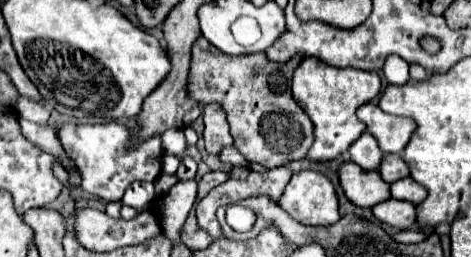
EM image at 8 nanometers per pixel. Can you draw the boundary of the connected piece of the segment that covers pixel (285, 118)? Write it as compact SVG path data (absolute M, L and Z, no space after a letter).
M200 36L192 46L186 92L202 106L216 102L226 110L234 146L248 162L278 168L292 160L302 160L314 142L312 120L294 102L290 90L292 74L302 58L304 54L296 54L288 62L276 64L262 52L252 56L228 56Z

